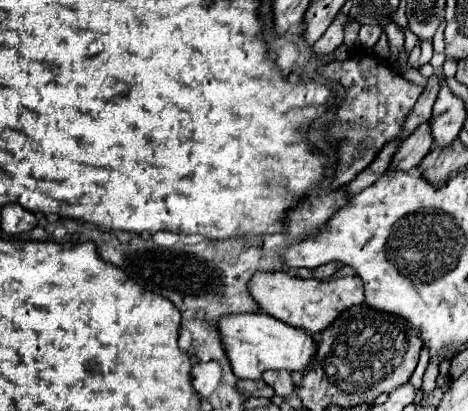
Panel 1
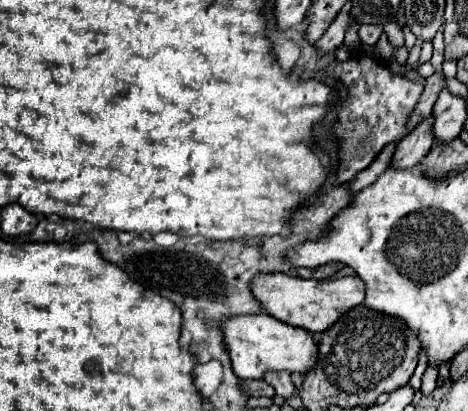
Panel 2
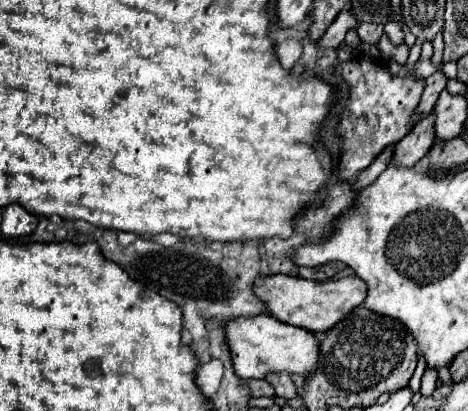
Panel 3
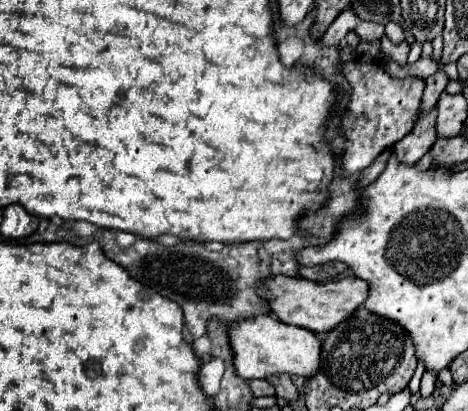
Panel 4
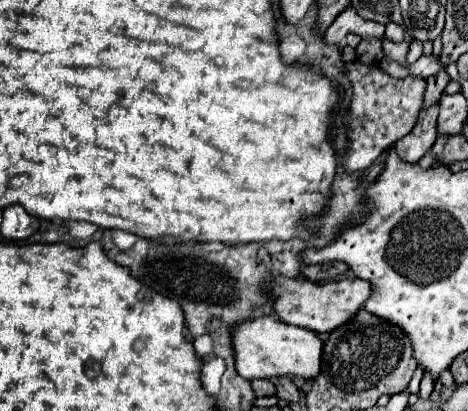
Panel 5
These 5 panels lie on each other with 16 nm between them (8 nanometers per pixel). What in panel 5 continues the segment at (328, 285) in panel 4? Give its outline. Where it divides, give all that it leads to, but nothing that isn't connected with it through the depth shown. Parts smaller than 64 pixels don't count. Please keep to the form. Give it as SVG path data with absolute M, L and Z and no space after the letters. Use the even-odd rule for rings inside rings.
M280 276L280 280L270 284L270 294L274 298L276 314L282 322L302 326L318 334L330 334L358 314L358 310L364 306L364 300L372 296L372 284L360 278L344 278L338 282L316 284L310 280L292 280Z

